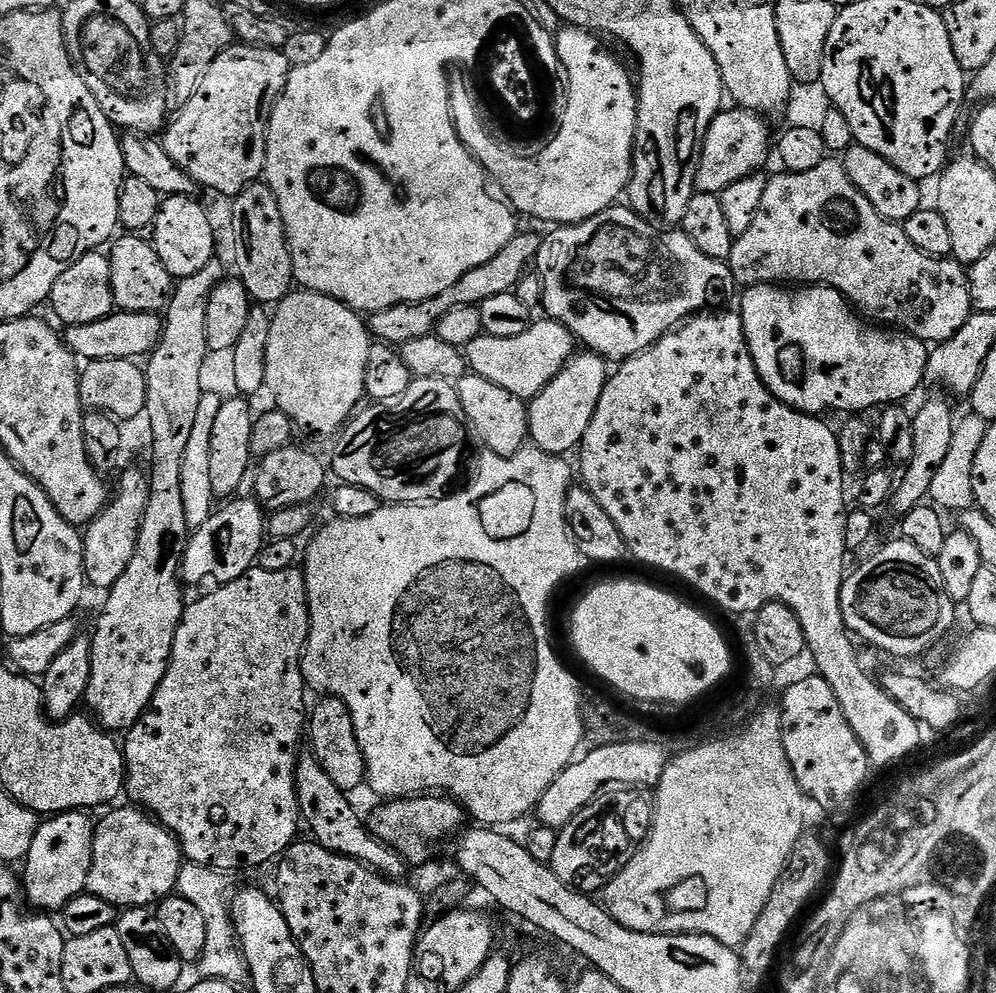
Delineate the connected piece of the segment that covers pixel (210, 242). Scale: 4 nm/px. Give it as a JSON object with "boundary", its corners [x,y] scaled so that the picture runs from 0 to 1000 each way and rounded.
{"boundary":[[[192,196],[171,197],[162,200],[161,215],[151,231],[151,245],[156,250],[159,260],[163,260],[163,268],[178,283],[199,276],[203,268],[207,268],[218,257],[217,234],[213,231],[213,222],[209,213],[193,201]]]}

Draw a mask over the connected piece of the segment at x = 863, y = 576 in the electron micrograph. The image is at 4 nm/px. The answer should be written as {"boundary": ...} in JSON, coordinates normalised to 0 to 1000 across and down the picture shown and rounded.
{"boundary":[[[899,543],[848,579],[843,595],[845,622],[856,641],[864,640],[896,661],[924,661],[955,634],[962,608],[950,598],[940,561],[926,558],[918,546]]]}

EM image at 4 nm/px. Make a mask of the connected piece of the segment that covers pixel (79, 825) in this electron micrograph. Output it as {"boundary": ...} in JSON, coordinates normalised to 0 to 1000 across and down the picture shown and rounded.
{"boundary":[[[83,817],[61,818],[47,823],[48,826],[39,831],[36,836],[36,843],[30,852],[22,873],[22,893],[27,909],[33,915],[44,920],[56,920],[65,914],[76,902],[85,901],[86,884],[90,884],[90,872],[92,871],[92,853],[94,852],[93,827],[87,826]]]}

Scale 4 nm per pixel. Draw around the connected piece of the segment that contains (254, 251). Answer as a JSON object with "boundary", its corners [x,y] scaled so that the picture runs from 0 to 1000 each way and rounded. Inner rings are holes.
{"boundary":[[[258,183],[250,189],[244,189],[232,205],[233,238],[237,241],[236,277],[247,288],[250,299],[258,307],[276,308],[288,300],[295,290],[293,257],[289,251],[279,199],[275,199],[268,184]]]}

